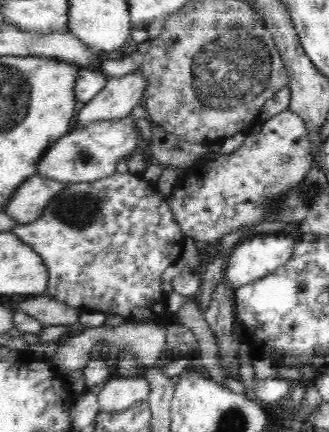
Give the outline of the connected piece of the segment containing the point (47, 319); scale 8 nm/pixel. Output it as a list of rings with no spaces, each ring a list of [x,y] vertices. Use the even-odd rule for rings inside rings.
[[[46,294],[34,296],[17,305],[16,310],[32,316],[44,327],[76,324],[80,316],[80,309],[72,308],[65,302],[54,300]]]

